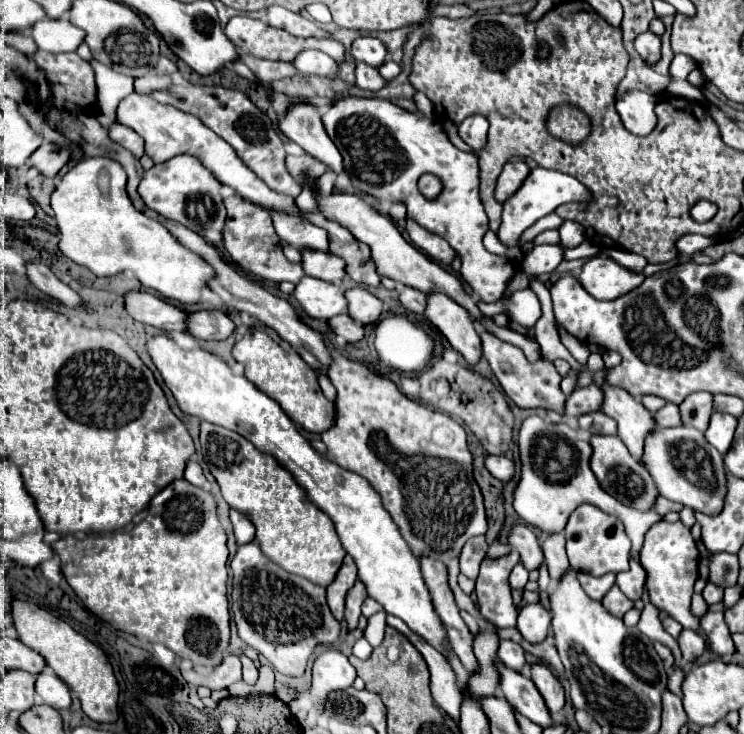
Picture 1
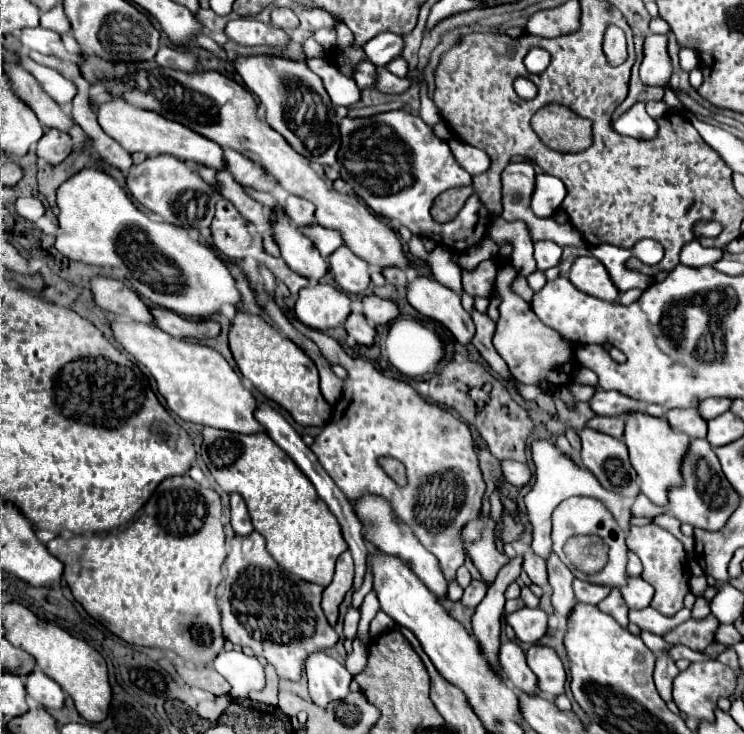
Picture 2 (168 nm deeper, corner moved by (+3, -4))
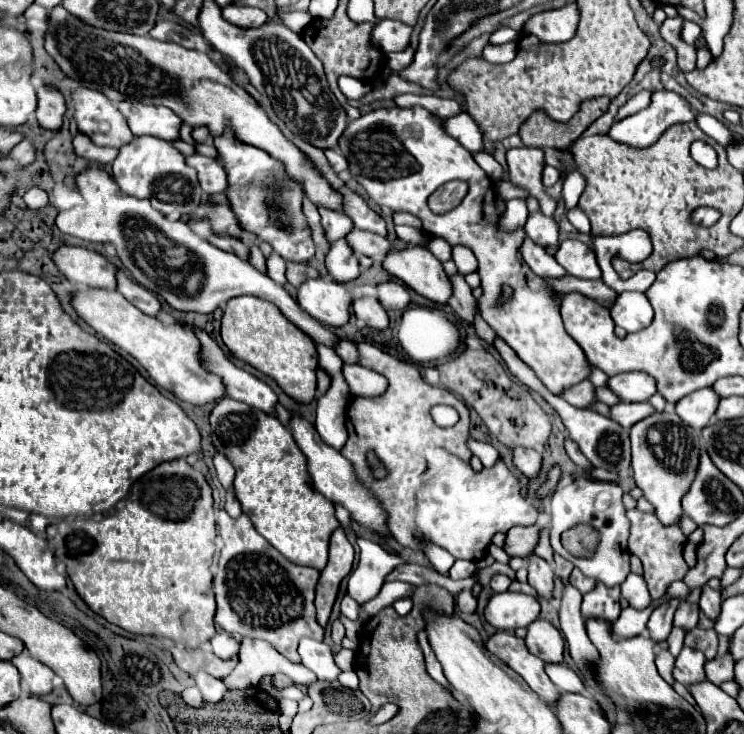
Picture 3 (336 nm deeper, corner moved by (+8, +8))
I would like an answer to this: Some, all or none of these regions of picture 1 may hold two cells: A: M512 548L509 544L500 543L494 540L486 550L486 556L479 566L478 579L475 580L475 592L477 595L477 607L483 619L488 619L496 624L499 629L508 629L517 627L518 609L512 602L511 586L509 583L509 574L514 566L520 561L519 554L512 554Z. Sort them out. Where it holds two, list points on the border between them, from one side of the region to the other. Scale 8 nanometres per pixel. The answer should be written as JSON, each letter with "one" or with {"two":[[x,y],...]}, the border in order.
{"A":{"two":[[511,551],[500,557],[484,557]]}}

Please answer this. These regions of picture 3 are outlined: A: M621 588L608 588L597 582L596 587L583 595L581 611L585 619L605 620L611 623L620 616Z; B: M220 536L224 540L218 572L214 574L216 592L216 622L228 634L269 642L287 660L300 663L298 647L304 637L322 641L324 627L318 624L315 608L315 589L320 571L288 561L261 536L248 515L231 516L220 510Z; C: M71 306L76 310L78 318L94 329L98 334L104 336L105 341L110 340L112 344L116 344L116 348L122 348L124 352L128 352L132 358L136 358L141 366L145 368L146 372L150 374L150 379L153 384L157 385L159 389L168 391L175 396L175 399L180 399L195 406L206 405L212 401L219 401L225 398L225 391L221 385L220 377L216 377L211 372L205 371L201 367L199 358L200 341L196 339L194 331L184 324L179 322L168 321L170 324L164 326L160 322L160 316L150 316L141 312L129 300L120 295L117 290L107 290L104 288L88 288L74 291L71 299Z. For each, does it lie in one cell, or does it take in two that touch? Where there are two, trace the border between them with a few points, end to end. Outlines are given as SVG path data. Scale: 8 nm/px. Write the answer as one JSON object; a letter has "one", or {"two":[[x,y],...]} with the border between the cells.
{"A":"one","B":"one","C":"one"}

